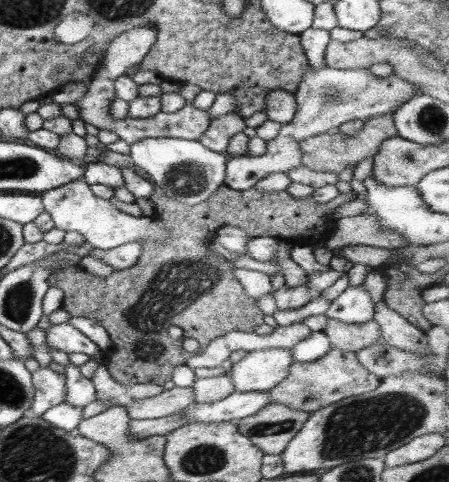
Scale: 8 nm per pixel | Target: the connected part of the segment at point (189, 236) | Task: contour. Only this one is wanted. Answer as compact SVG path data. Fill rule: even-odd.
M222 183L214 193L212 193L204 202L187 205L186 203L180 202L178 199L170 198L166 196L166 193L160 187L156 187L153 193L148 196L148 198L155 204L155 214L153 216L154 219L158 219L167 230L168 236L163 240L163 242L155 242L155 240L147 240L146 242L142 242L142 255L138 258L137 263L135 263L132 267L123 270L115 270L110 276L105 276L104 278L100 278L95 274L90 274L82 269L78 264L74 264L68 267L66 270L59 270L58 272L52 273L49 276L48 284L50 287L54 286L56 288L60 288L63 293L63 306L61 309L66 310L71 316L79 316L86 319L93 319L98 321L98 324L108 332L112 343L114 343L114 347L111 350L106 351L106 361L108 361L108 371L110 371L110 377L115 379L122 384L146 384L146 383L154 383L157 385L164 385L166 382L170 382L172 380L172 370L176 368L176 366L181 366L188 359L194 356L193 353L185 351L183 347L183 339L194 339L200 343L200 350L203 351L205 347L216 338L220 336L226 335L228 332L232 330L240 330L240 332L248 332L254 333L254 329L256 327L261 326L263 324L264 314L258 306L253 298L247 296L246 292L244 292L244 287L240 284L240 281L234 276L233 264L230 264L226 258L222 258L217 254L213 254L211 248L209 248L209 242L214 239L215 232L224 225L232 225L238 228L242 228L242 230L246 231L246 234L250 237L261 237L261 236L271 236L277 237L278 239L292 239L295 244L308 244L312 245L318 241L324 241L330 234L332 234L332 230L336 227L336 220L331 218L331 212L342 206L345 202L351 201L358 195L358 192L351 192L350 194L339 194L334 200L330 200L326 204L320 204L316 202L312 196L308 198L293 198L288 194L288 191L280 191L280 192L271 192L271 193L261 193L256 187L249 188L246 190L234 190L230 188L225 183ZM170 326L180 327L184 331L183 339L174 340L168 335L168 329Z

